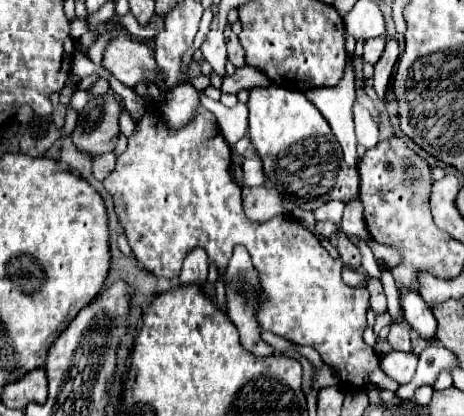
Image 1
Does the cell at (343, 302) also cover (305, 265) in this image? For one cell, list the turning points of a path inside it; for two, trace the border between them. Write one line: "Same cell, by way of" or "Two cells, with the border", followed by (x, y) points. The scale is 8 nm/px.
Same cell, by way of (322, 282)

